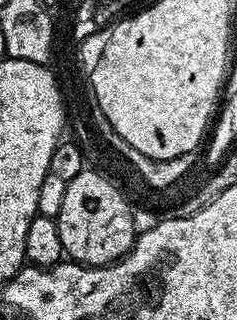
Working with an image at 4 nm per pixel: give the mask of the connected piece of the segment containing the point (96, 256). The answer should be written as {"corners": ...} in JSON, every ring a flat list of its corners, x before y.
{"corners":[[87,168,67,182,64,204,56,219,65,257,84,266,109,266,117,262,133,248,136,237,131,204,126,203,119,183,102,174]]}

